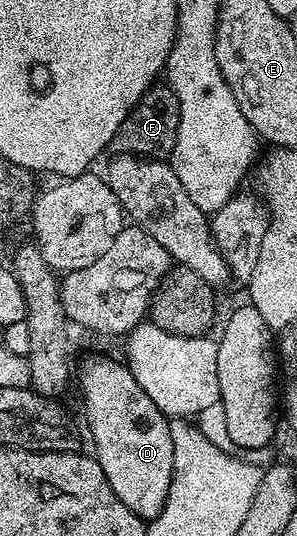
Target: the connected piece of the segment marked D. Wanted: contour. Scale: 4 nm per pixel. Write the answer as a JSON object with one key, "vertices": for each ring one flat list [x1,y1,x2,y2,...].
{"vertices":[[92,358,85,362,82,372,80,374,80,392,82,394,82,402,84,404,84,412,86,414,86,422,90,428,90,434,94,442,94,457,98,470,104,474,103,479,113,491,119,500,124,503,124,506,128,507,128,510,132,510,138,517,151,520,158,516,159,509,165,504,165,500,168,496,168,490,171,484,171,476,173,474,173,458,174,452,172,450,172,436,169,419,160,411,159,407,152,402,152,398,148,398,148,394,140,388,140,384,136,382,136,378,131,374,130,368,121,361,116,362,108,358]]}

